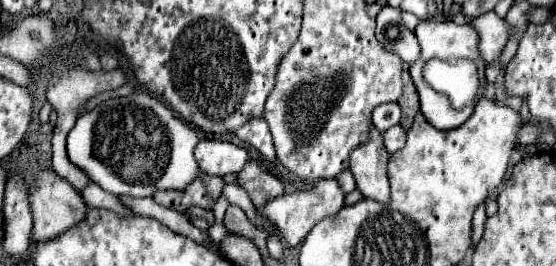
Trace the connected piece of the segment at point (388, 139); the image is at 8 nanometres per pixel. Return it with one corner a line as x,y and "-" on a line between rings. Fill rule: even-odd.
393,125
383,133
383,139
385,139
385,147
389,153
399,151
399,147
403,147
405,143
405,129
401,125

